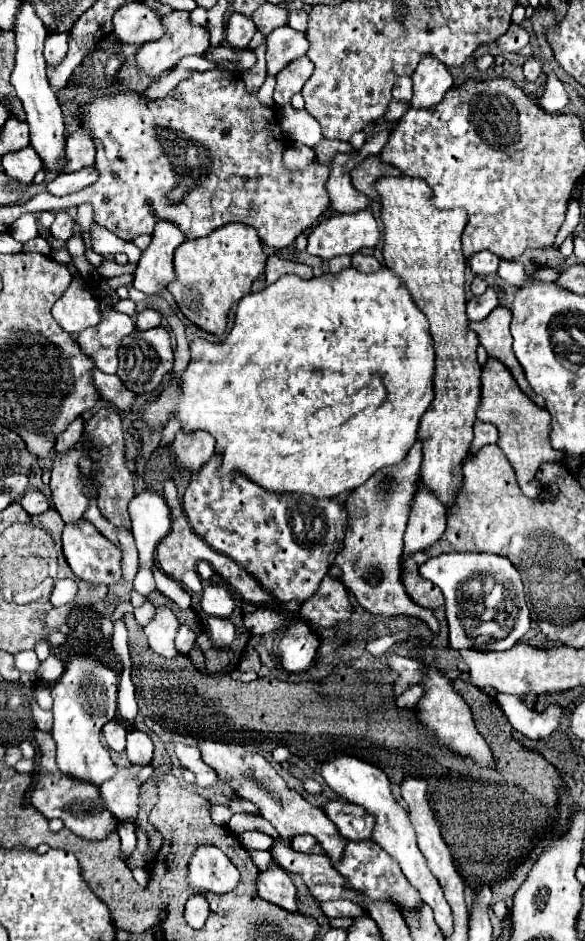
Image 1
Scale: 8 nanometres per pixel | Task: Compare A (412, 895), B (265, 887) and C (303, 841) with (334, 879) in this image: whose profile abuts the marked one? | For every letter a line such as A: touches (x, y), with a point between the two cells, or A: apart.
A: touches (344, 878)
B: touches (283, 868)
C: touches (300, 851)

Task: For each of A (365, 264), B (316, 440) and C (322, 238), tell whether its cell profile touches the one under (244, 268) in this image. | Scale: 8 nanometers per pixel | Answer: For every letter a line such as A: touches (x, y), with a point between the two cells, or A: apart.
A: apart
B: touches (243, 297)
C: apart

